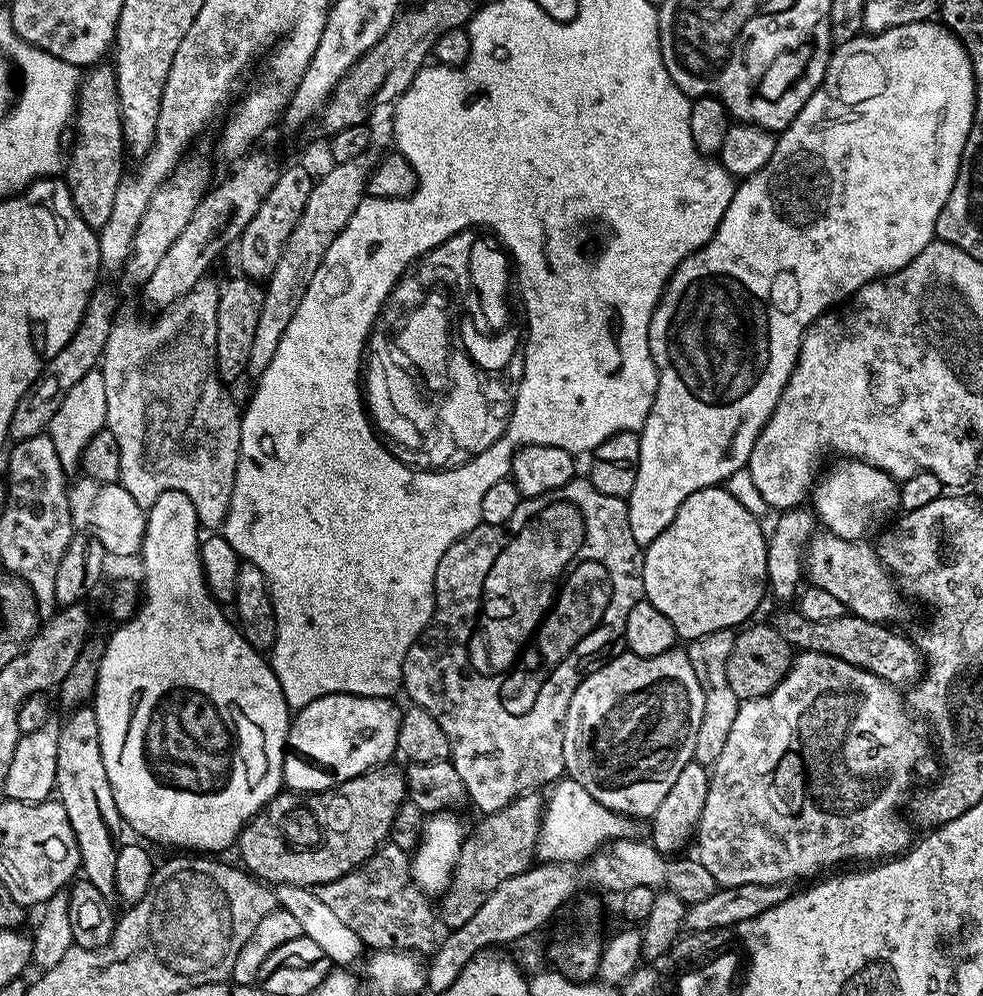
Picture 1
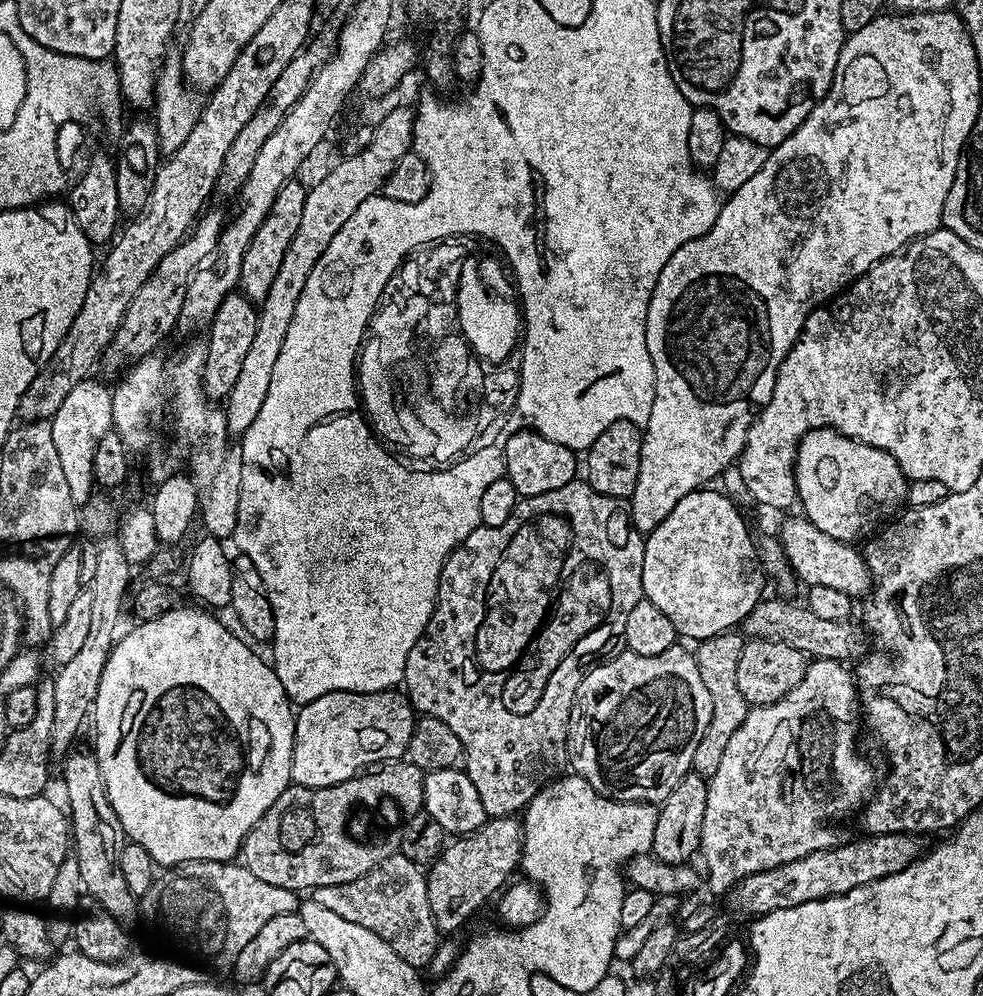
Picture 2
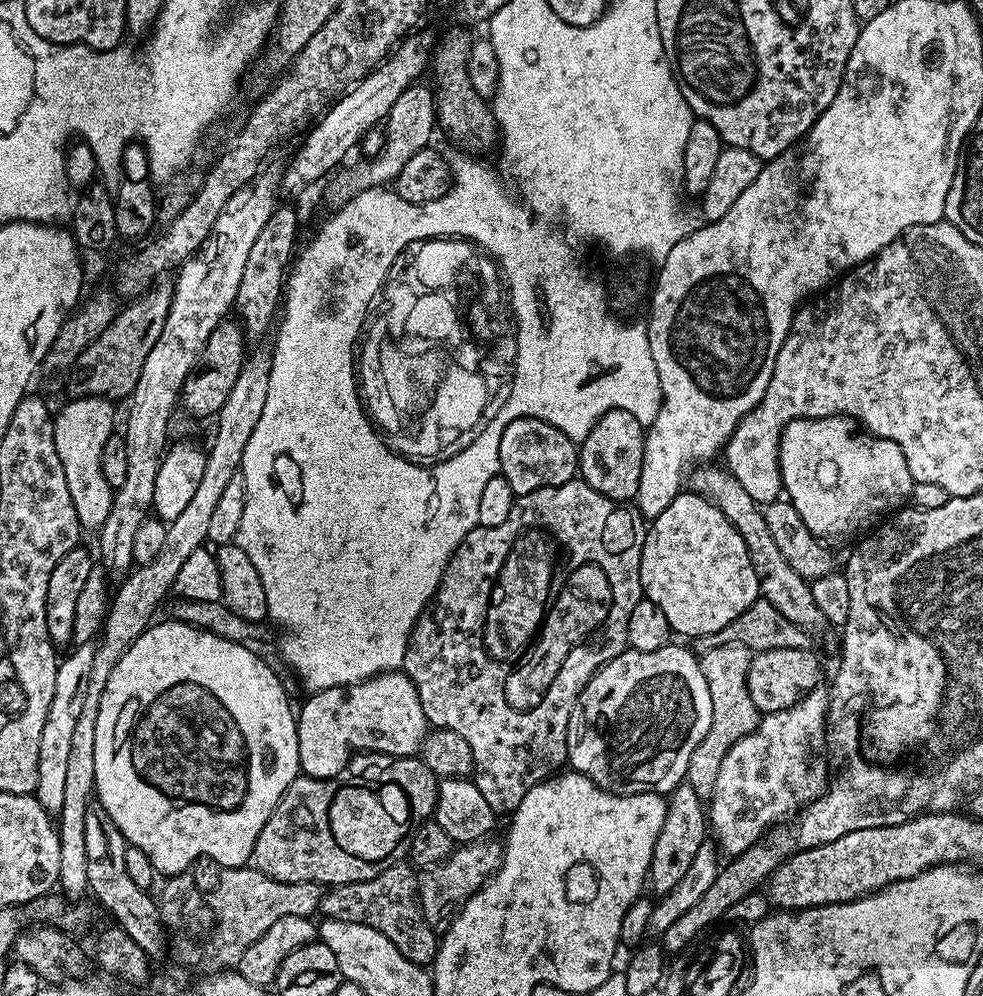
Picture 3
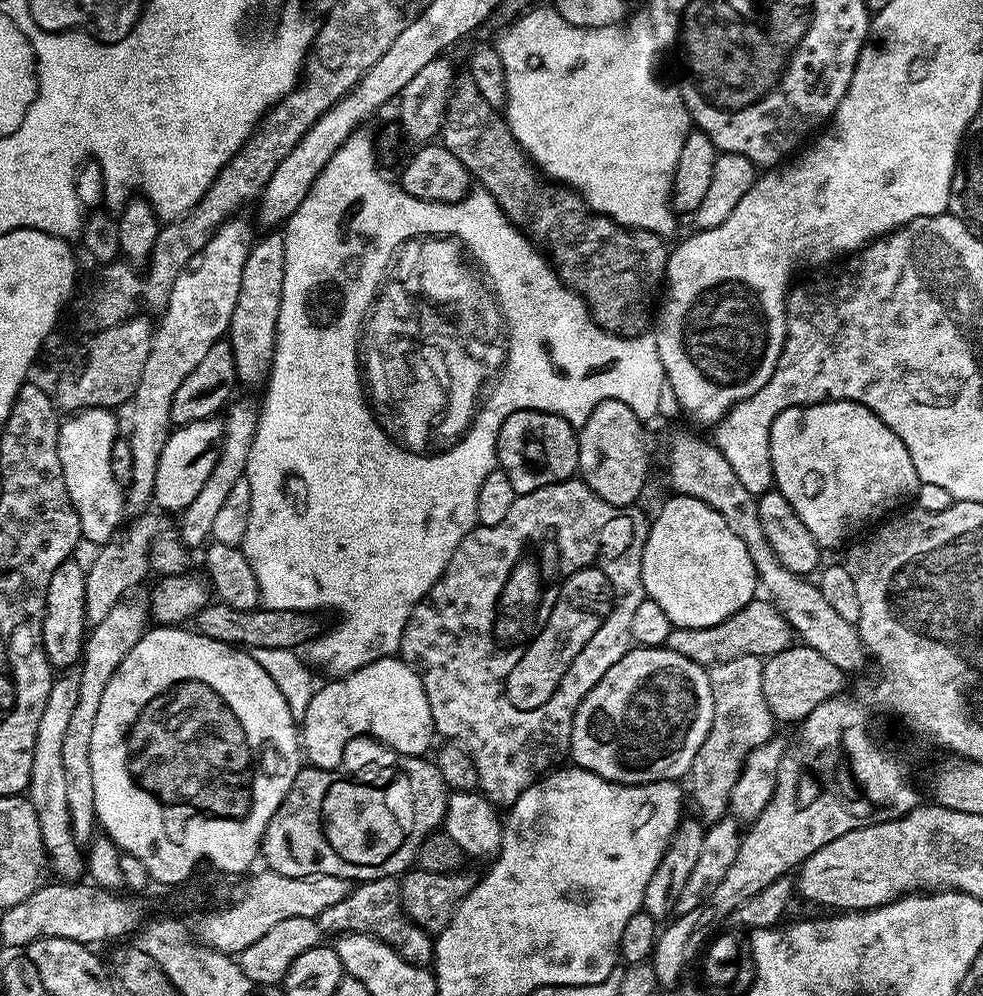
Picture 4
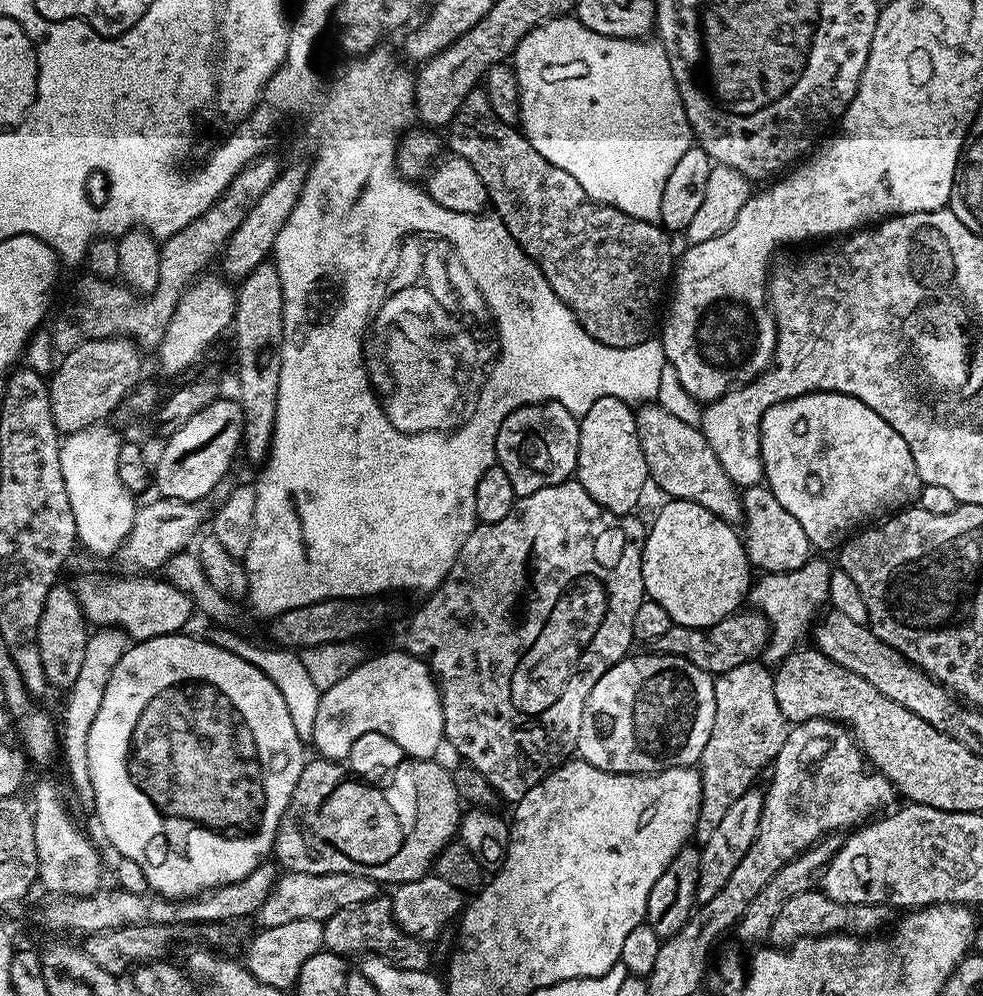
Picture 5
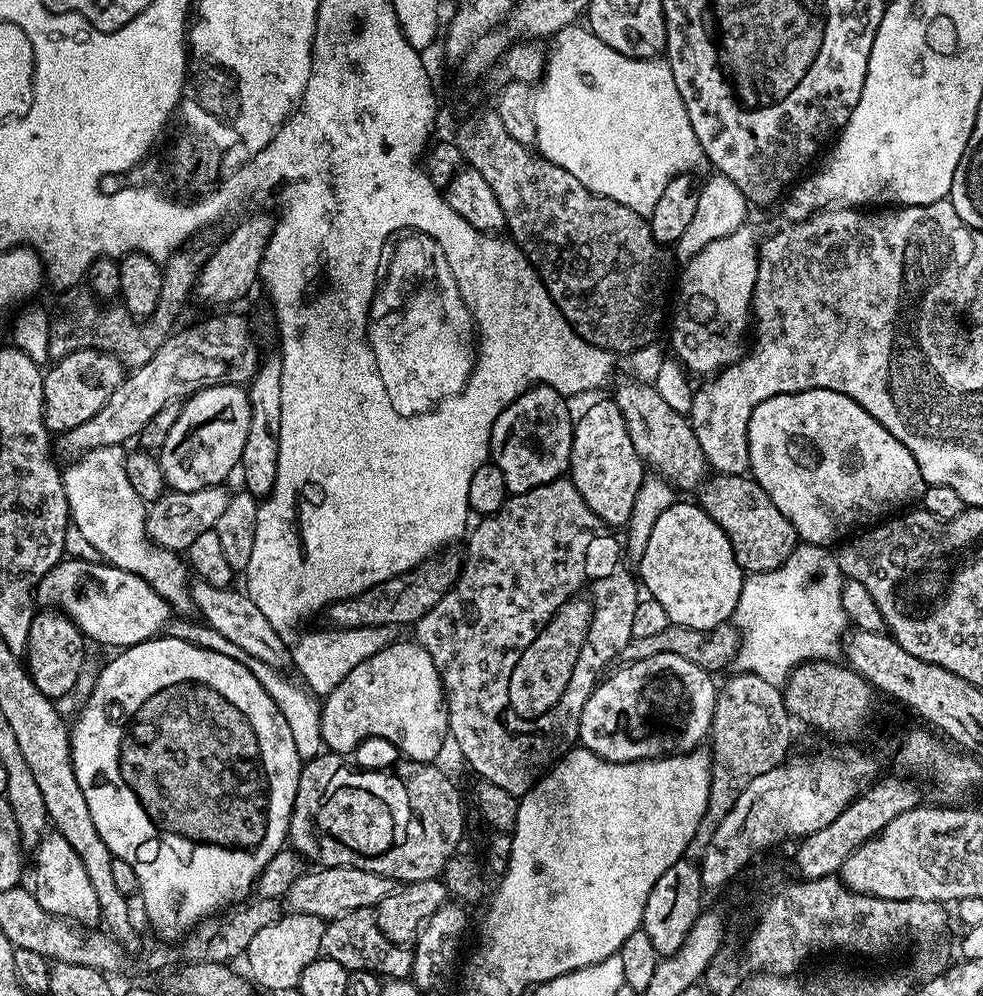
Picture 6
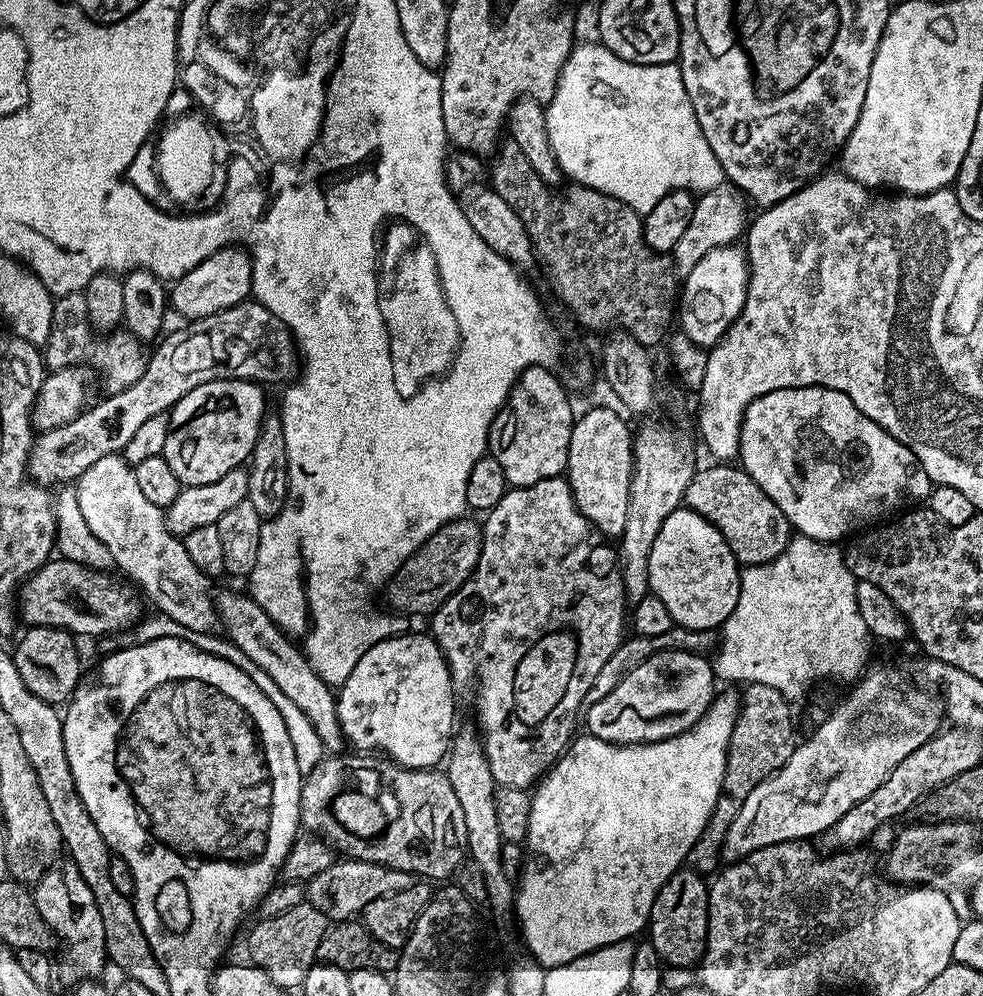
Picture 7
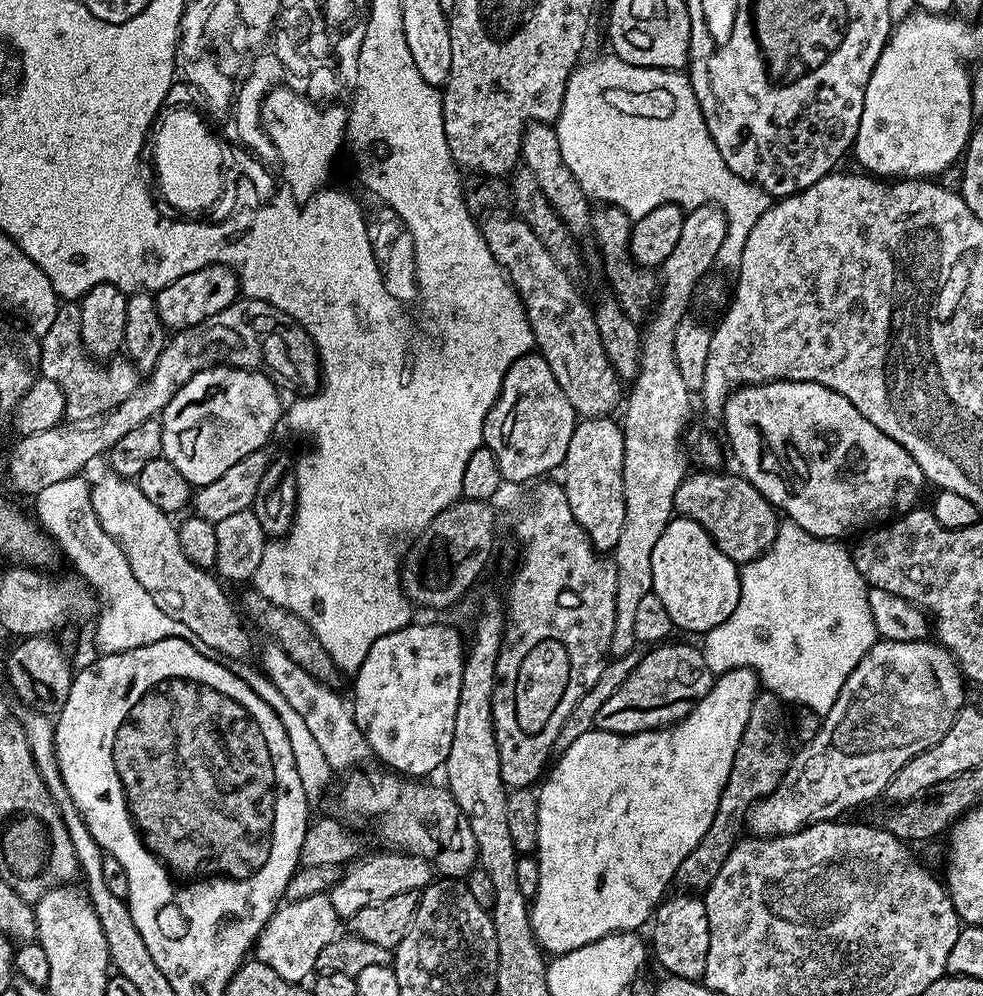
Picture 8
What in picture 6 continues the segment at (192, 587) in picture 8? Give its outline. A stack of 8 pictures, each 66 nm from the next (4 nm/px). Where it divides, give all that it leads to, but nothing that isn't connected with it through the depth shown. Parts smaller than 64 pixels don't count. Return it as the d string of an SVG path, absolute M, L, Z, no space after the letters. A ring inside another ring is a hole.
M123 444L102 446L98 450L90 450L86 455L69 463L63 469L64 489L68 503L68 515L71 523L82 532L84 538L97 551L101 561L113 564L115 568L130 570L130 574L138 574L153 590L172 607L173 613L192 612L192 590L190 587L190 569L177 553L168 548L153 544L148 537L148 514L146 505L138 494L134 494L134 486L130 486L130 478L126 478L126 448Z

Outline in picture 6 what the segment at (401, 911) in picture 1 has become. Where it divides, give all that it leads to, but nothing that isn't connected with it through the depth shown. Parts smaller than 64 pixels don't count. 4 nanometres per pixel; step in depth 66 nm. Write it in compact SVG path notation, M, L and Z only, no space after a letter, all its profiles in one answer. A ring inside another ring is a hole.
M373 909L350 910L350 914L342 914L336 920L325 923L322 934L321 953L327 959L338 962L338 966L349 972L375 972L381 978L406 980L412 972L412 948L390 942L376 921ZM380 954L384 954L384 962L380 962Z

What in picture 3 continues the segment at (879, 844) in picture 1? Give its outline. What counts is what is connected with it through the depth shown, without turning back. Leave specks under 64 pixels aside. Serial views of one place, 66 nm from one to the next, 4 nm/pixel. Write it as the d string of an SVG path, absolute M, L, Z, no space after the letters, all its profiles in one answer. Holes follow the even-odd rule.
M819 687L806 693L793 708L767 713L761 719L760 725L750 734L746 734L746 738L734 742L730 754L722 758L722 770L718 770L718 782L714 784L706 815L710 821L711 835L725 857L741 856L748 848L761 843L769 830L787 821L784 820L787 816L795 817L805 804L819 800L828 791L830 764L829 761L828 764L824 761L828 698L829 693Z

